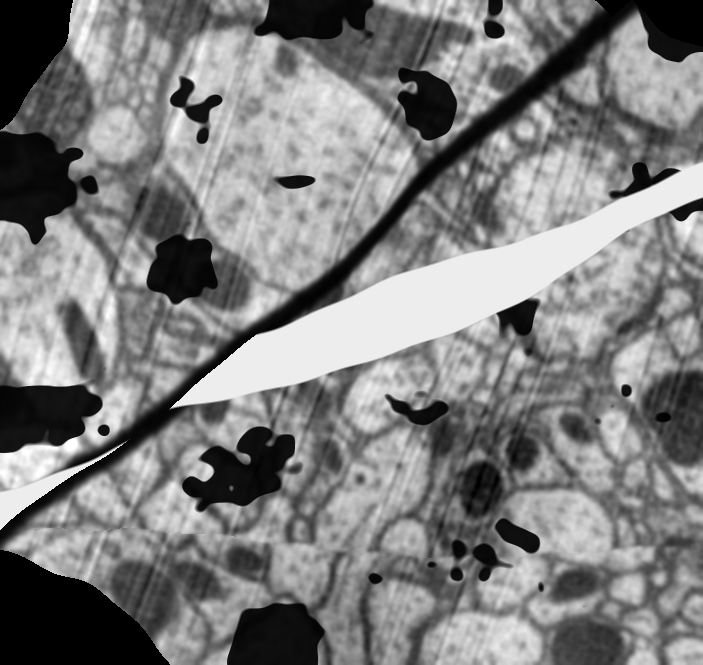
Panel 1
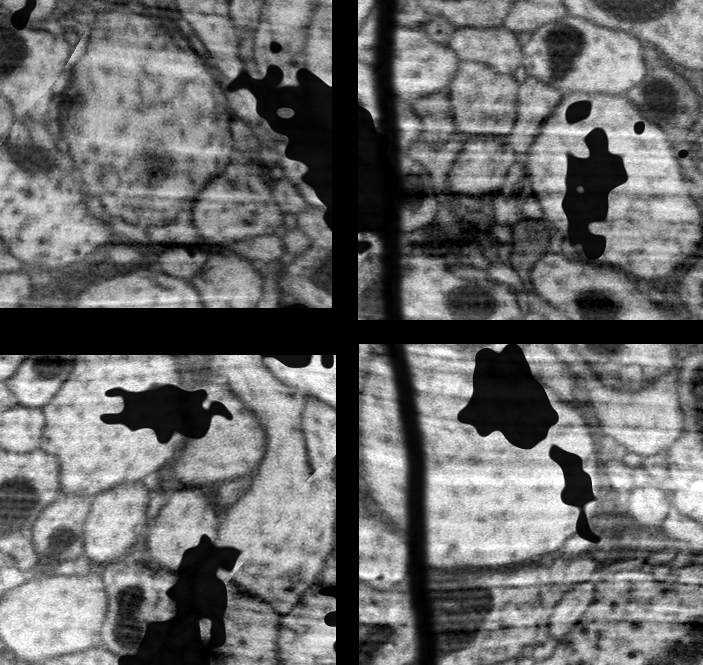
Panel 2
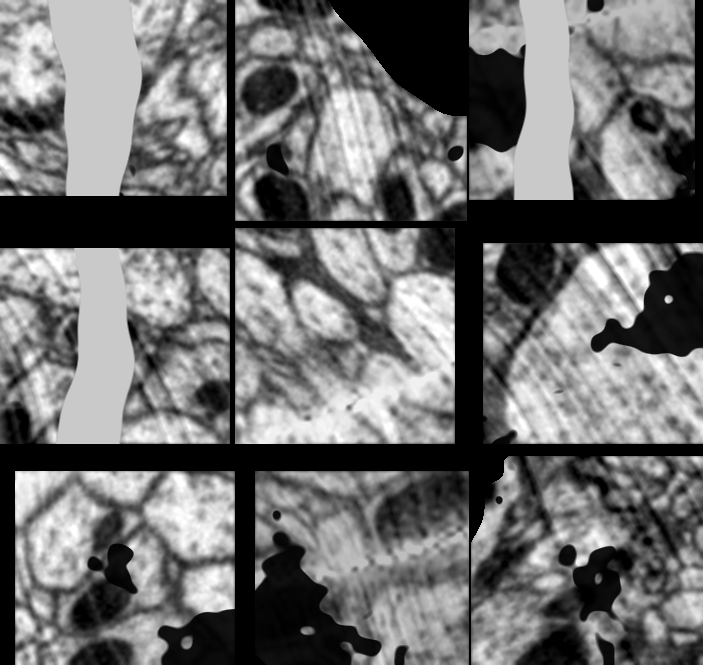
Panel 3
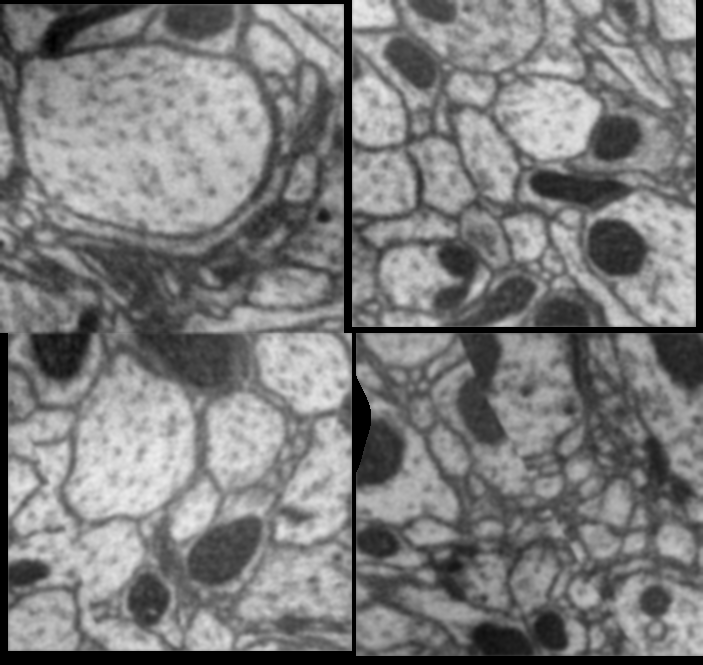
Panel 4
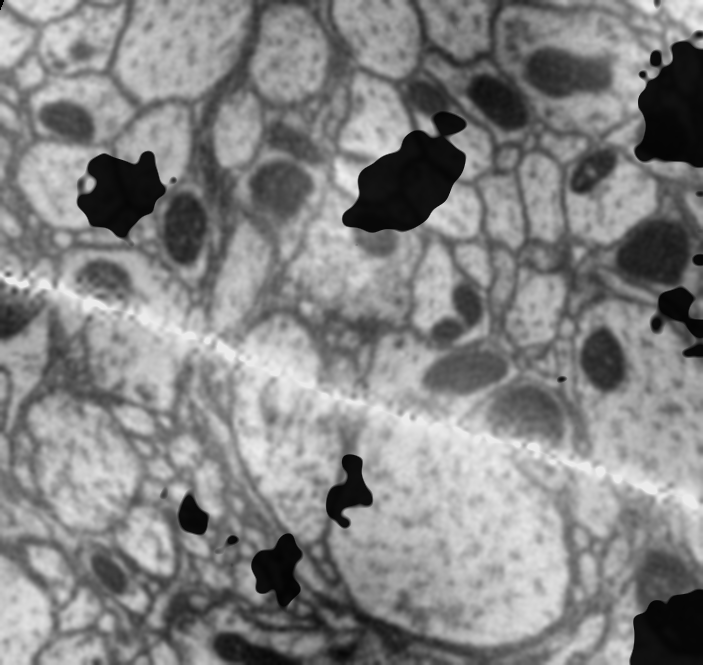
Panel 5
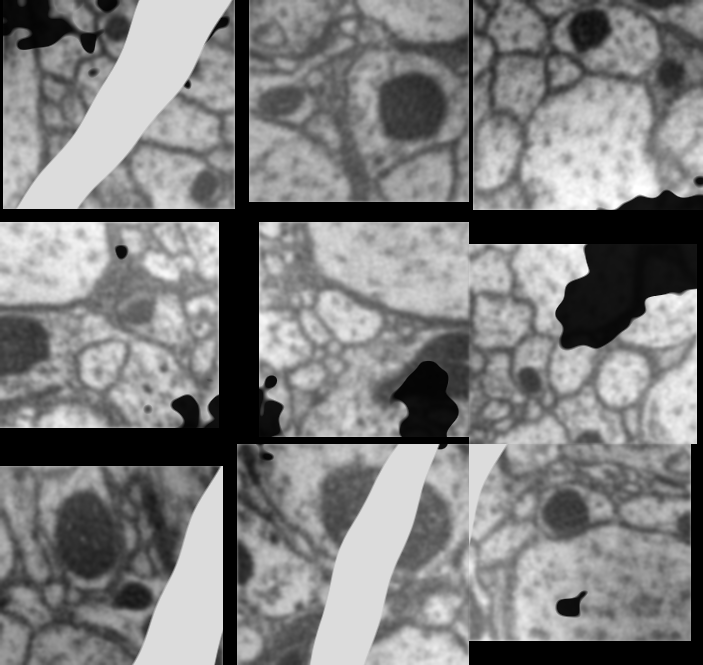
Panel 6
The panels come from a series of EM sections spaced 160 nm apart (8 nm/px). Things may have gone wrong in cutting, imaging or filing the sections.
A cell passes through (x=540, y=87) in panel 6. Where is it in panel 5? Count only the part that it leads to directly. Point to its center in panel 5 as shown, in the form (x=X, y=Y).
(x=505, y=223)

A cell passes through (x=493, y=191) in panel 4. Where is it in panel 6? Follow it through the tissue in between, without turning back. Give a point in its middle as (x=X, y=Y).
(x=515, y=26)

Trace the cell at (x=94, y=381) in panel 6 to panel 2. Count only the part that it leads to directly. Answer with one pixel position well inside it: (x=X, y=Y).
(x=564, y=618)

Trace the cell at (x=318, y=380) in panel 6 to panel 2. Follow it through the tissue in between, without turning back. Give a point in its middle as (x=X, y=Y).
(x=266, y=249)

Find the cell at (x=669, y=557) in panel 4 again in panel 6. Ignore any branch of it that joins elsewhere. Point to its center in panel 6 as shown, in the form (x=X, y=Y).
(x=354, y=324)

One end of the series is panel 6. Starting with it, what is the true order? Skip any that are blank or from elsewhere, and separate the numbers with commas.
6, 2, 1, 3, 5, 4

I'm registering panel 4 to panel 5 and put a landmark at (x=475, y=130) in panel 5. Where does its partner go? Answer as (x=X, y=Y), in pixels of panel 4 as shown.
(x=387, y=79)

